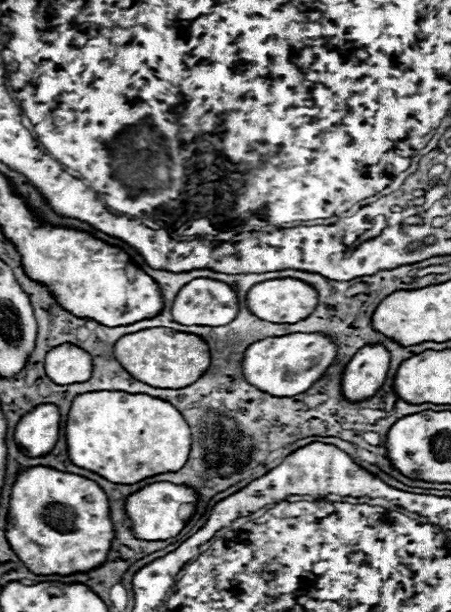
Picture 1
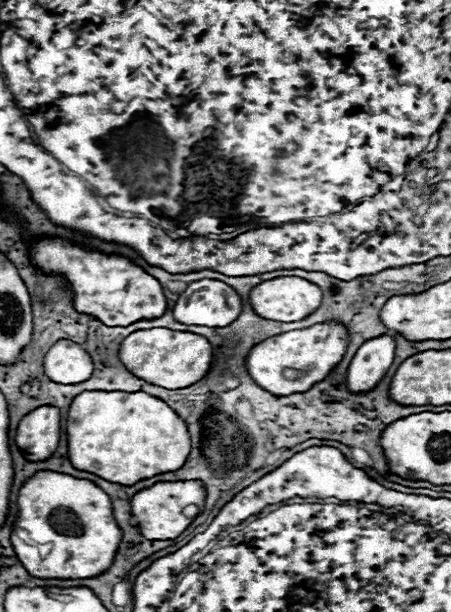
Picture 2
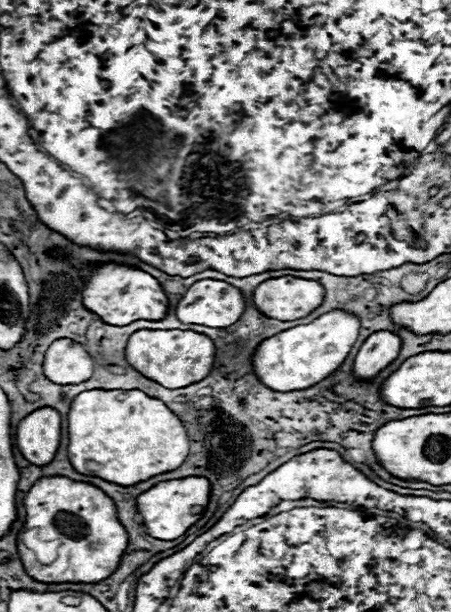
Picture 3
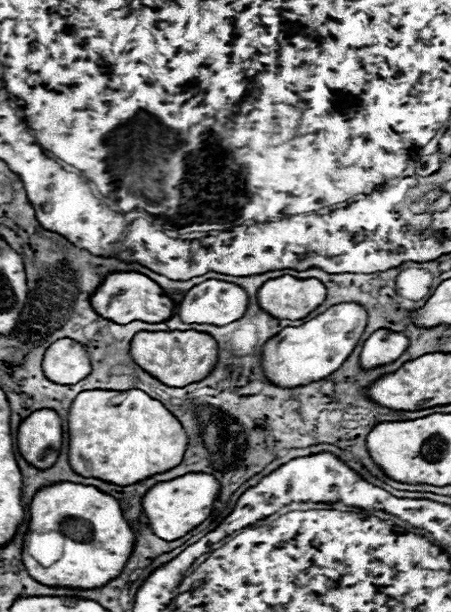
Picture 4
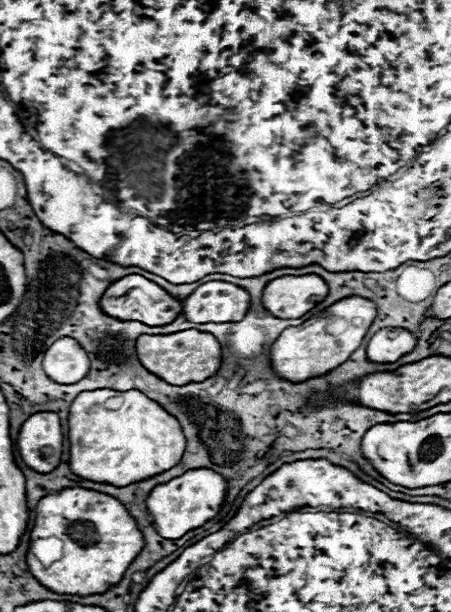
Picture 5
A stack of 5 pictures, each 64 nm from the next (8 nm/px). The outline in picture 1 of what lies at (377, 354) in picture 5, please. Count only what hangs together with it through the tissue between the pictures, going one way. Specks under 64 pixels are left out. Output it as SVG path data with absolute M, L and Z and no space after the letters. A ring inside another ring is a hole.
M384 344L362 346L348 362L342 376L342 394L346 400L366 400L384 384L390 366L390 352Z

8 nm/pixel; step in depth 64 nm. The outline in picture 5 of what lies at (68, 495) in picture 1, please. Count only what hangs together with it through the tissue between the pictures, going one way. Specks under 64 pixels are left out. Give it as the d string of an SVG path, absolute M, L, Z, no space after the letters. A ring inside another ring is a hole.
M64 488L38 502L32 538L48 536L56 536L64 542L62 560L50 568L44 568L38 558L26 558L26 562L32 576L56 594L90 596L108 592L122 580L126 568L144 548L144 536L124 504L108 494L86 488Z

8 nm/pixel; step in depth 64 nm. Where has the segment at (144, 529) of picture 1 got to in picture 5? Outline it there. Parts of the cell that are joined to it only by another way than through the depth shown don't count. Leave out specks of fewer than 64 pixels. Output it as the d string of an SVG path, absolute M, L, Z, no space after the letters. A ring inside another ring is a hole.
M194 468L166 484L158 484L150 492L146 506L158 534L166 540L178 540L186 532L200 528L204 522L218 516L218 512L222 510L222 504L226 502L226 492L228 492L228 480L224 476L216 474L210 468Z

